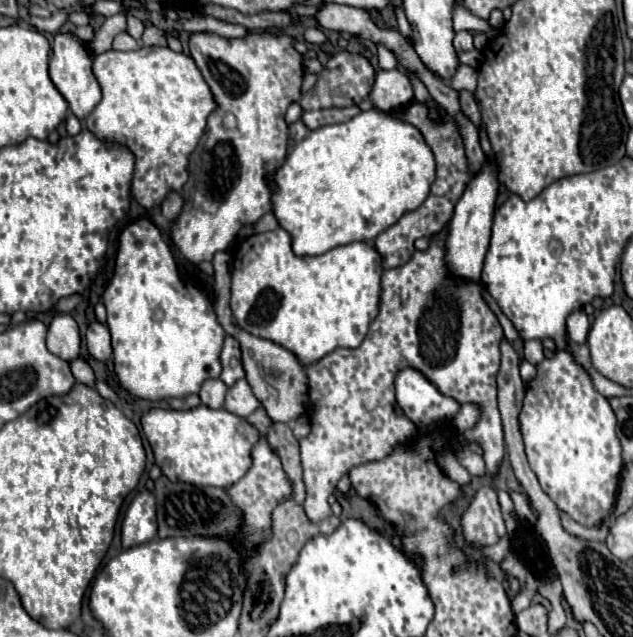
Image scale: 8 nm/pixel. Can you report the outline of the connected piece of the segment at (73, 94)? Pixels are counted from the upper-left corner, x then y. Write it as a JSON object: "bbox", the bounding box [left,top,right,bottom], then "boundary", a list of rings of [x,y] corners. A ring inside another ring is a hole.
{"bbox":[49,32,101,120],"boundary":[[[59,32],[55,36],[53,42],[53,56],[49,62],[49,76],[53,80],[53,84],[57,86],[57,90],[63,94],[63,98],[67,100],[71,112],[83,120],[85,116],[89,116],[89,112],[97,106],[97,102],[101,100],[101,86],[93,74],[93,56],[87,48],[85,42],[81,42],[75,34],[67,32]]]}

